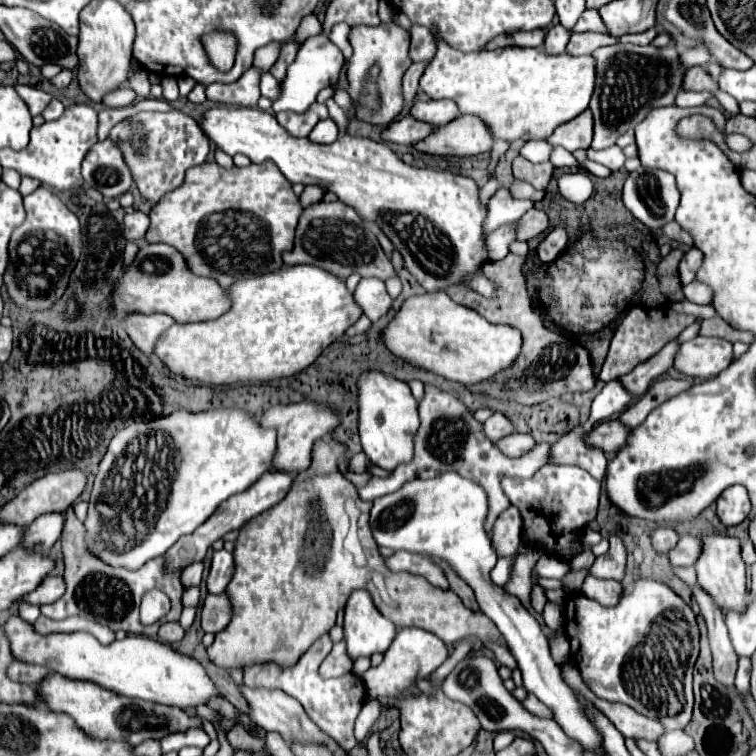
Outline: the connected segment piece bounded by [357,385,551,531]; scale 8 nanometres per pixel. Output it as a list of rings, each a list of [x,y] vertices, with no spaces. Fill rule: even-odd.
[[[425,385],[425,395],[419,403],[419,419],[421,419],[421,425],[415,433],[413,461],[397,465],[389,477],[371,477],[363,487],[357,487],[357,493],[363,501],[373,501],[381,495],[393,493],[411,479],[431,479],[445,471],[455,471],[485,487],[489,495],[489,515],[485,521],[485,529],[493,531],[497,517],[511,505],[509,497],[505,497],[505,491],[501,489],[501,477],[529,479],[539,467],[547,463],[547,455],[551,447],[547,443],[537,445],[533,451],[517,459],[503,455],[499,447],[493,441],[489,441],[489,437],[485,437],[483,423],[479,423],[473,417],[473,411],[465,403],[461,403],[453,393],[445,393],[437,389],[435,385]]]

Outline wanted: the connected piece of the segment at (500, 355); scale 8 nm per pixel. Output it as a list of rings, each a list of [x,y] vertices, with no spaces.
[[[445,291],[409,297],[383,331],[383,339],[393,355],[469,387],[511,369],[523,345],[519,329],[485,321],[477,311],[451,301]]]

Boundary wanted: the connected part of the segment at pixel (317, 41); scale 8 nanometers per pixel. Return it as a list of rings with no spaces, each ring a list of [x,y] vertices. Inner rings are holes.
[[[321,33],[321,35],[309,37],[307,41],[303,41],[295,61],[289,65],[287,75],[281,81],[281,93],[273,101],[273,111],[275,113],[279,113],[279,111],[305,113],[315,103],[315,97],[321,89],[337,83],[337,77],[339,77],[339,71],[341,71],[343,63],[345,63],[345,59],[343,59],[341,51],[327,39],[327,35]]]

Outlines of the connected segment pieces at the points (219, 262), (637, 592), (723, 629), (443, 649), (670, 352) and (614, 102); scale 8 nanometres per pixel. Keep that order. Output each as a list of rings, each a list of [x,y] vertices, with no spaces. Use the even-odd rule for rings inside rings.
[[[207,161],[207,165],[189,169],[189,173],[185,175],[185,183],[179,189],[167,193],[151,209],[151,227],[145,239],[147,243],[173,245],[183,253],[193,273],[215,277],[223,289],[229,289],[239,279],[263,275],[283,267],[281,253],[293,247],[293,235],[301,213],[303,207],[299,203],[299,197],[293,193],[289,181],[271,161],[265,161],[261,165],[249,165],[243,169],[233,167],[231,171],[225,171],[217,163]]]
[[[635,581],[615,607],[603,607],[585,595],[569,595],[565,631],[589,689],[607,701],[619,701],[663,723],[665,731],[685,729],[693,709],[693,667],[699,657],[699,625],[693,609],[665,583]]]
[[[699,585],[693,587],[695,601],[699,603],[699,609],[707,621],[709,629],[709,643],[713,651],[713,671],[719,683],[723,685],[733,685],[733,677],[737,671],[737,653],[733,651],[727,625],[725,625],[725,615],[721,613],[719,605],[713,605],[713,599],[709,593],[705,593]]]
[[[401,627],[391,643],[391,647],[385,651],[383,661],[377,667],[371,667],[363,675],[365,689],[369,697],[399,697],[417,677],[431,675],[439,665],[443,665],[449,657],[447,645],[433,633],[427,633],[417,627]]]
[[[673,339],[657,355],[653,355],[649,361],[637,365],[631,373],[623,375],[621,383],[625,385],[625,389],[629,389],[629,393],[633,393],[635,397],[645,395],[651,381],[659,379],[663,373],[667,373],[673,367],[677,349],[679,349],[679,341]]]
[[[615,43],[597,49],[593,57],[597,59],[597,81],[589,105],[595,121],[591,149],[615,145],[615,141],[629,129],[635,129],[649,115],[649,111],[675,105],[675,97],[683,91],[687,67],[683,67],[673,45],[659,49],[655,45],[641,47],[633,43]]]

